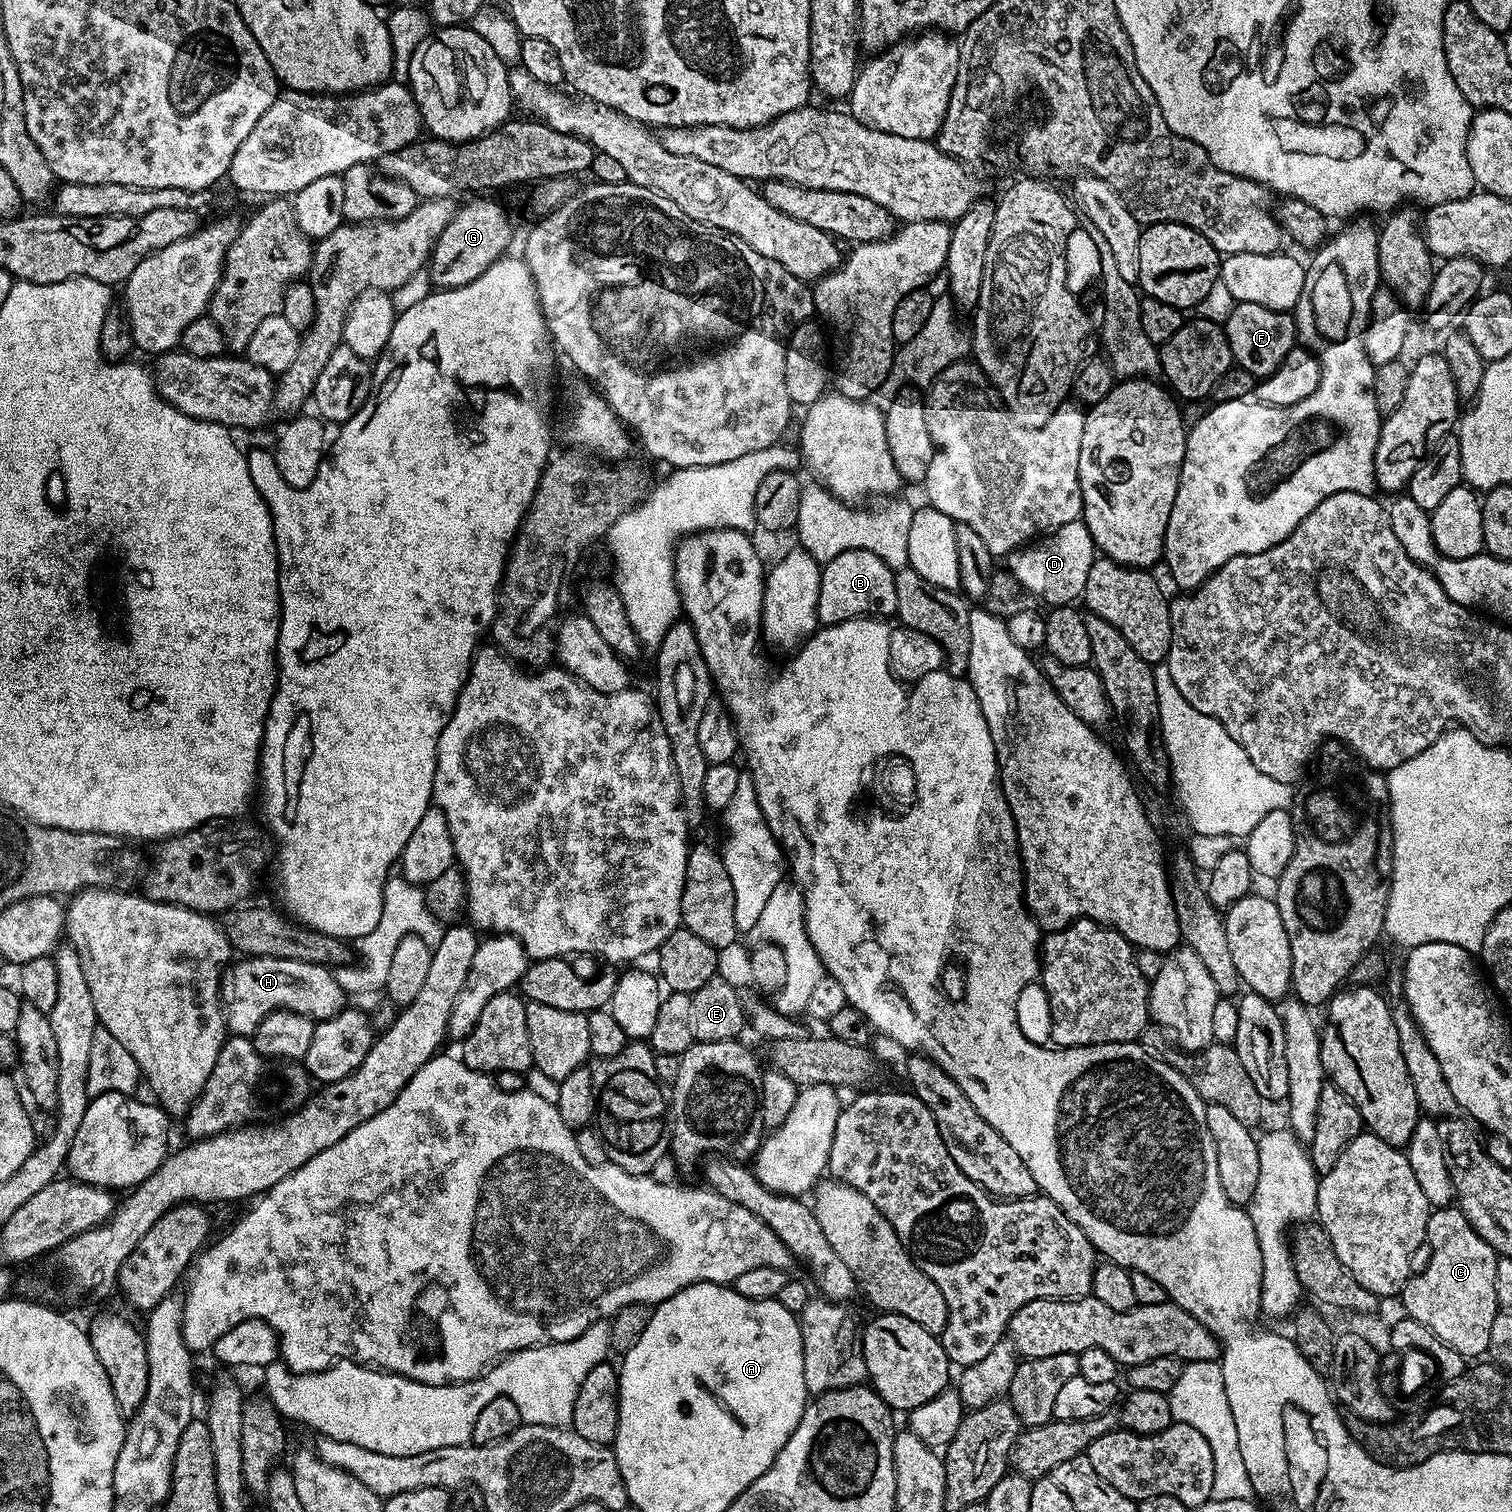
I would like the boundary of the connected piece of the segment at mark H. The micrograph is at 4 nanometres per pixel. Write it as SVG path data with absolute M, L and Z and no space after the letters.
M251 957L237 959L231 968L232 981L226 984L226 1028L234 1036L251 1037L262 1018L272 1012L297 1012L319 1022L337 1016L346 1006L346 993L326 966L282 958Z

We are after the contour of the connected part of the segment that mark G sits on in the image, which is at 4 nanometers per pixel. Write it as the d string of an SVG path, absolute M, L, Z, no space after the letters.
M472 198L469 204L457 207L446 230L437 237L426 263L428 279L437 289L461 288L478 278L491 264L509 251L512 244L512 224L504 208L496 200Z

